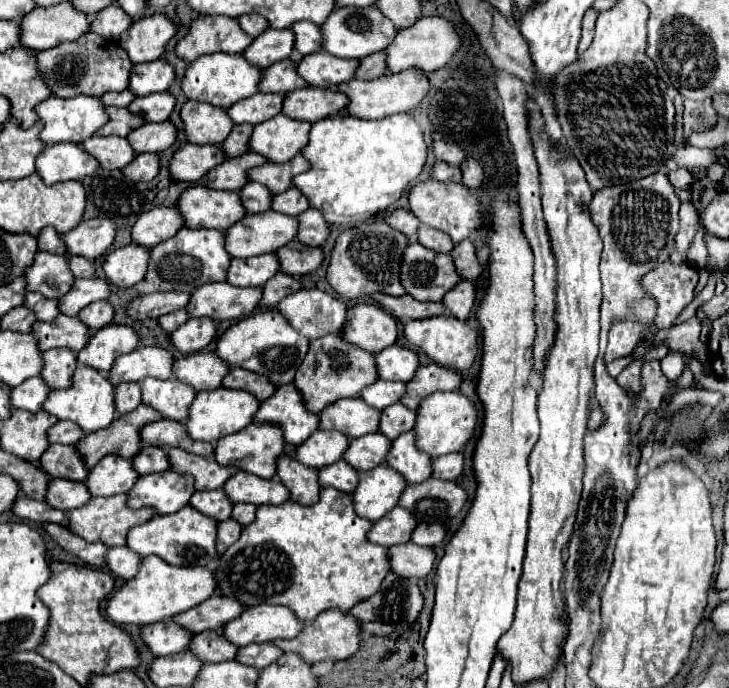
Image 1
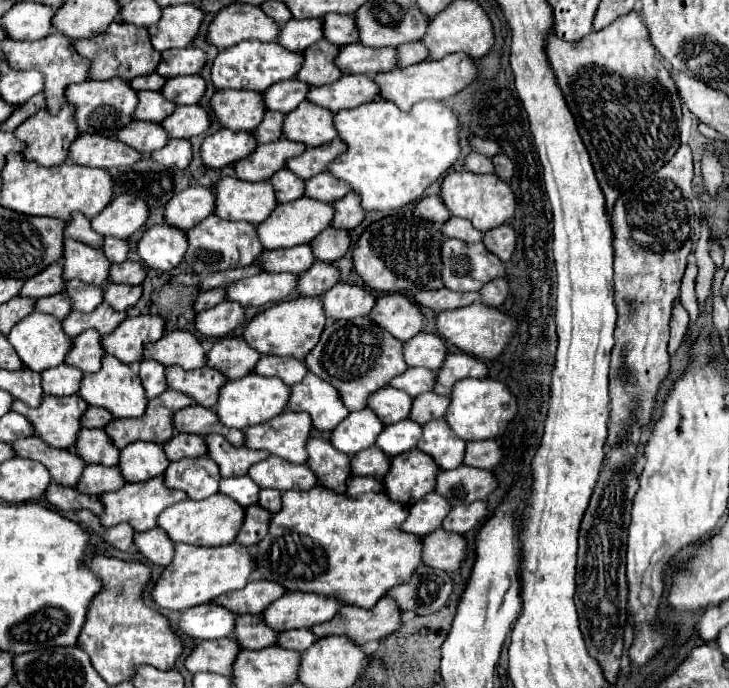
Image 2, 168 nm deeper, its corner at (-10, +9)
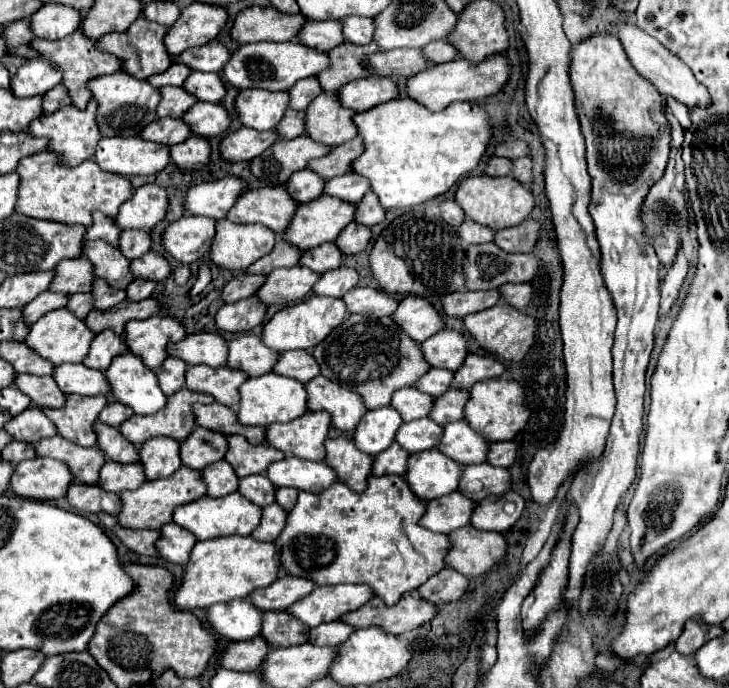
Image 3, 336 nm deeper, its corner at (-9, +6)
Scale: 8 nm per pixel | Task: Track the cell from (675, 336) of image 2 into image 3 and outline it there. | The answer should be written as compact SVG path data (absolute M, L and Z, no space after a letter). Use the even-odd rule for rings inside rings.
M679 251L677 259L675 259L675 265L667 271L665 281L663 281L663 285L661 285L659 317L665 317L665 313L671 311L673 303L677 301L677 295L679 295L679 289L681 289L681 285L683 285L685 275L687 275L687 259L685 259L683 253Z

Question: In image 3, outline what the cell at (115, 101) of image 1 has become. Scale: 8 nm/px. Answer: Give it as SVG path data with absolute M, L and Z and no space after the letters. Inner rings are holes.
M171 65L167 71L163 73L157 73L153 77L149 77L149 85L159 89L159 87L165 87L165 85L181 85L185 81L185 77L189 75L189 67L181 67L181 65Z

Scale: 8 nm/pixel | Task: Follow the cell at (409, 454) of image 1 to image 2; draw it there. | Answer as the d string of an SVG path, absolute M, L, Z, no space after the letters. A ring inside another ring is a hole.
M432 420L430 424L424 426L424 434L418 442L418 448L438 462L442 470L452 470L458 468L464 460L464 450L466 442L458 440L454 432L450 432L446 420Z

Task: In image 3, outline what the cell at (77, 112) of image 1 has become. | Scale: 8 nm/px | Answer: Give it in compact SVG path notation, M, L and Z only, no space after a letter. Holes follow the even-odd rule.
M119 71L119 73L91 79L87 83L87 89L97 101L97 125L103 137L135 137L139 135L141 127L157 119L155 107L157 107L159 95L157 95L157 89L149 87L147 81L133 79L131 75L125 75L123 71Z

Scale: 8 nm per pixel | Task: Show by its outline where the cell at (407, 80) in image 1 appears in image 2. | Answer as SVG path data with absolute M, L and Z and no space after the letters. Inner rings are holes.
M448 54L442 60L426 60L422 64L412 64L406 68L396 68L392 72L382 72L374 76L374 82L380 86L380 94L386 100L392 100L398 108L410 110L412 104L420 100L446 100L462 92L478 76L476 62L466 54Z

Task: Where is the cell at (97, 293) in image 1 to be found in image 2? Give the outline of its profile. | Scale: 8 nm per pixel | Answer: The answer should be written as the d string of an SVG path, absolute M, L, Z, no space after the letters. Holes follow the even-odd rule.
M126 260L122 264L112 264L110 268L110 280L116 284L142 284L146 278L148 268L142 262Z

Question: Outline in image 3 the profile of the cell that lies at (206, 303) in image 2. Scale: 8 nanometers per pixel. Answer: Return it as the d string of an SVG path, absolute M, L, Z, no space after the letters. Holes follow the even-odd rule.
M239 273L239 277L231 279L225 285L221 299L223 299L223 303L235 303L241 299L247 299L257 291L257 287L263 281L265 281L265 275L243 275L243 273Z

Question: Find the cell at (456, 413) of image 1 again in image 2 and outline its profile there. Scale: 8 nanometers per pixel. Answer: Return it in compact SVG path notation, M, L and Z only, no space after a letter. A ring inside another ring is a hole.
M468 378L456 382L452 392L452 402L446 412L446 420L456 436L470 442L470 440L486 440L502 436L508 424L514 420L516 412L518 412L518 400L504 382L492 378L482 378L482 380Z

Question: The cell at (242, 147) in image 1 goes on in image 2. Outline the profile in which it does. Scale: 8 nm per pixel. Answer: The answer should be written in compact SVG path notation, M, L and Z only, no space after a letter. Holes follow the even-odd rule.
M268 110L262 124L254 130L258 142L276 142L282 136L282 124L284 124L286 114L282 112L272 112Z

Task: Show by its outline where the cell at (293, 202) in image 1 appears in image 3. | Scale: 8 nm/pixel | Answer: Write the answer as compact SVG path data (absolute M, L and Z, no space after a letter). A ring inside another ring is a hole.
M353 173L325 179L325 187L323 187L325 195L337 197L337 199L343 199L349 203L357 203L357 199L361 199L367 191L369 191L369 183L365 183L365 179L361 179L361 175L353 175Z

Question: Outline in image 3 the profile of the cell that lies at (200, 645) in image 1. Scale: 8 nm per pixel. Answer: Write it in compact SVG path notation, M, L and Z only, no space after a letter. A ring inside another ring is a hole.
M265 611L261 637L269 643L269 647L293 647L307 641L307 631L303 623L297 623L287 611Z

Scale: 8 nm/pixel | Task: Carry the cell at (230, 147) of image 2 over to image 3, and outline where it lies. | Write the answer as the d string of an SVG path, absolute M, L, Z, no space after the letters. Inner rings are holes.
M241 127L221 139L219 155L223 161L229 161L229 163L251 161L263 151L267 151L275 141L277 141L275 131L253 131L253 129Z

